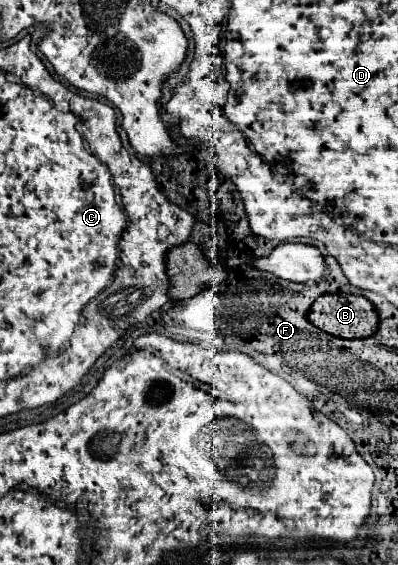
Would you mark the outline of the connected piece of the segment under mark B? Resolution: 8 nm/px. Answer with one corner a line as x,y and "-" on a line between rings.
336,293
318,297
308,311
308,321
334,337
358,339
376,333
378,313
366,297

